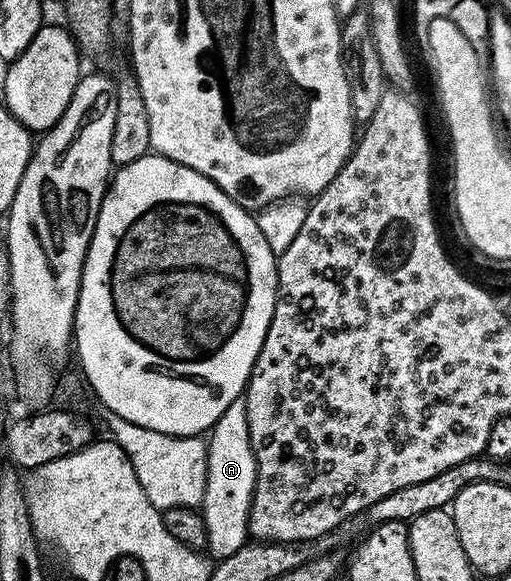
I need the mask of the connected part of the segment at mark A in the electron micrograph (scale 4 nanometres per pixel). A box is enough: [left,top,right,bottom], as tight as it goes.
[199,397,257,561]

